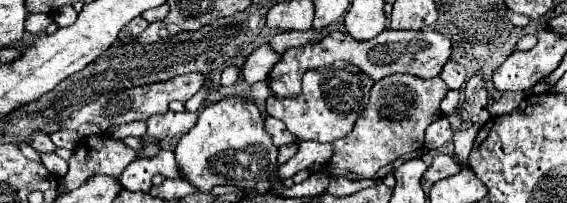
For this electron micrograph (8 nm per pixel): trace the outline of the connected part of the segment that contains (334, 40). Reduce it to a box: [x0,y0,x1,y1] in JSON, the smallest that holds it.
[269,30,451,96]

